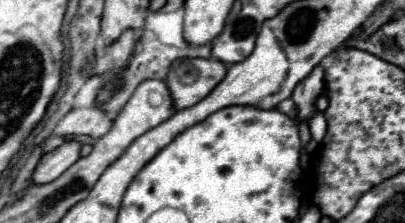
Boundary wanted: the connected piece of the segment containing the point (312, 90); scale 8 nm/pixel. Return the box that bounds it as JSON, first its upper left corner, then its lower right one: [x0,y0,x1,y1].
[293,64,323,120]

